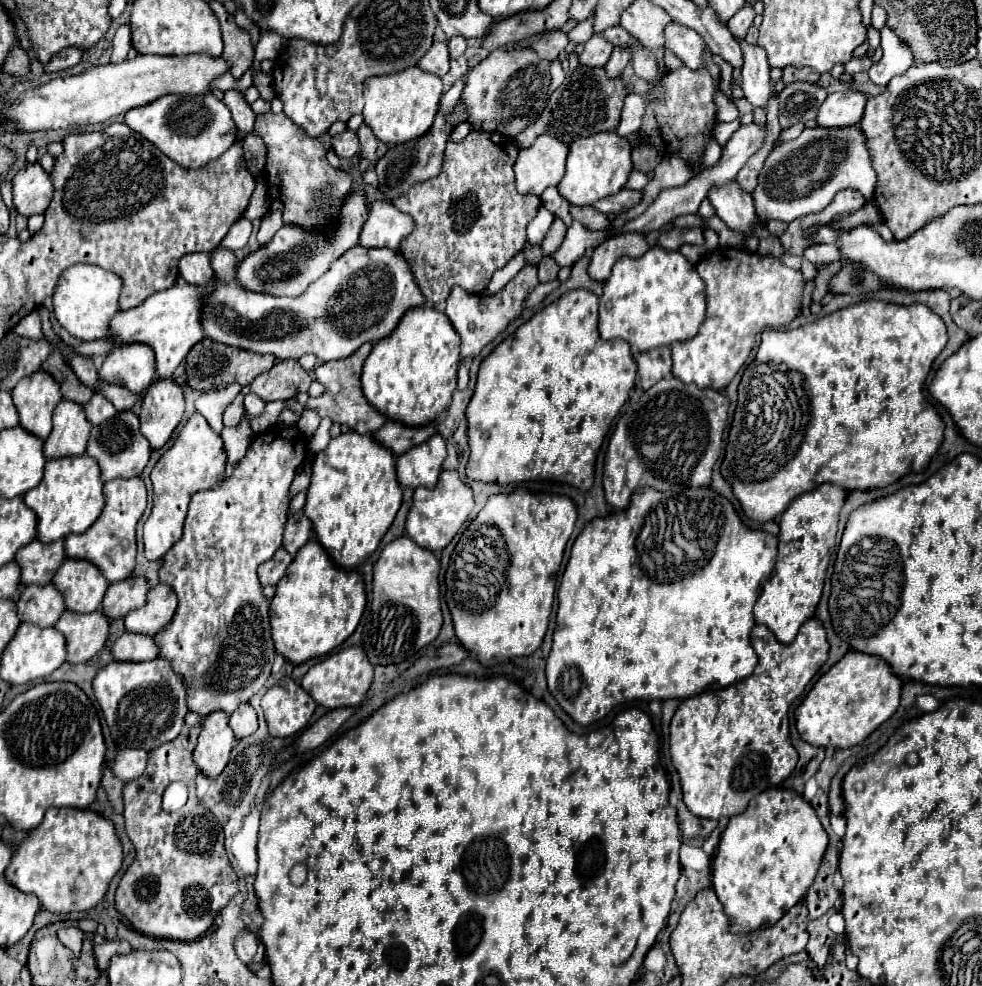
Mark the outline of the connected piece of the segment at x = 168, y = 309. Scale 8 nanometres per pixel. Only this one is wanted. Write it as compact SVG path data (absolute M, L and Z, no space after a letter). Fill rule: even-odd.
M183 278L175 282L175 286L149 296L143 304L131 310L119 310L109 320L109 338L117 344L147 344L155 352L155 378L153 380L167 380L173 376L179 362L187 356L187 352L203 340L199 312L205 294L211 290L213 282L207 286L191 286Z

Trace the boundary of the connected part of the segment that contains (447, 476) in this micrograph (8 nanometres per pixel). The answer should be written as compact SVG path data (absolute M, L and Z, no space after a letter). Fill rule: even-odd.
M443 470L437 486L433 490L429 490L429 488L415 490L413 506L407 514L405 528L407 528L409 538L415 544L419 544L421 548L431 550L431 552L441 552L453 540L453 536L461 530L461 526L467 520L471 510L473 510L471 488L461 482L461 478L455 470Z

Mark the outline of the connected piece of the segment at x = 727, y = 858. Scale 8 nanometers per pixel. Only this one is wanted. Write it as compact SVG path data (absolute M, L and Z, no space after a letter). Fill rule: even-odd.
M769 788L751 800L745 812L733 816L725 828L717 854L713 860L713 890L723 904L733 934L749 934L783 918L789 908L803 900L807 888L813 884L821 858L827 848L827 832L823 830L813 806L797 792L785 788Z

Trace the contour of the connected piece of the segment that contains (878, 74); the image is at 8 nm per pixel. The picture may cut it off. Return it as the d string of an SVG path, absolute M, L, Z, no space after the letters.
M887 26L881 30L881 50L881 60L875 62L867 72L871 82L877 86L887 86L893 76L907 72L915 64L909 44Z

